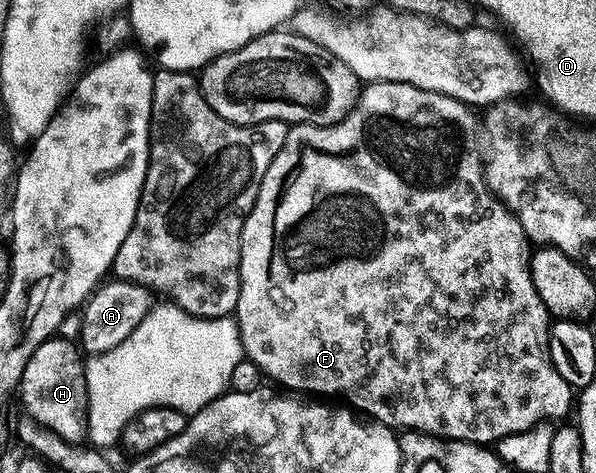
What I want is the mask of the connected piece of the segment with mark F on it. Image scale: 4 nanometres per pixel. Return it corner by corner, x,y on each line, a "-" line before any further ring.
370,82
361,89
356,105
342,121
329,126
315,126
305,122
289,125
288,135
278,152
278,156
274,156
274,160
270,160
270,168
266,168
266,176
262,176
262,184
258,188
254,208
250,208
250,212
244,217
242,236
240,237
240,291
238,292
238,304
234,311
234,317
242,340
244,358
256,365
265,379
273,378
277,382
277,384
275,383
277,387
288,392
303,392
308,396
327,396
332,400
343,400
353,411
380,422
383,426
391,426
397,432
417,430
419,434
432,434
435,438
454,442
495,444
511,434
521,434
541,424
552,424
557,420
567,419
564,417
571,410
573,413
574,388
570,384
566,384
566,380
562,380
562,376
558,376
558,368
554,368
554,364
550,360
550,352
548,351
550,315
546,304
542,304
542,296
538,296
538,292
534,288
534,280
530,276
530,240
524,234
519,220
488,187
486,158
483,153
480,155
482,122
478,114
476,118
476,114
477,111
473,107
445,94
414,88
410,84

